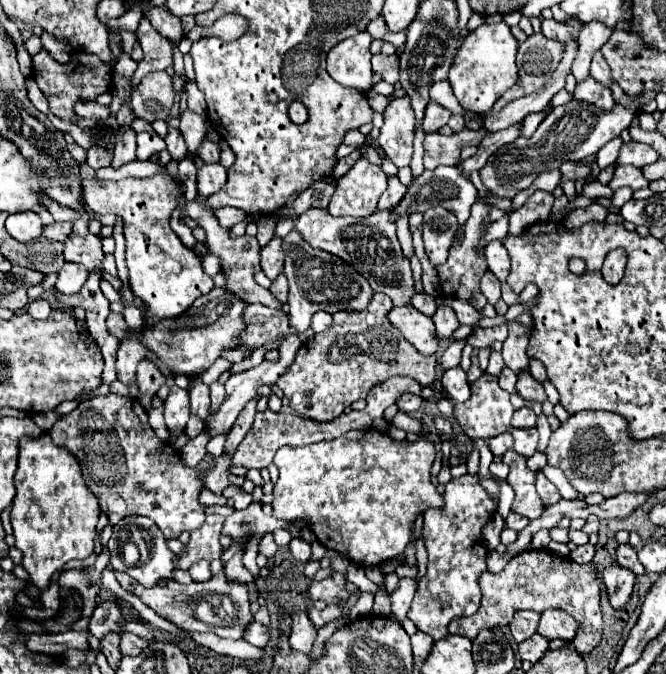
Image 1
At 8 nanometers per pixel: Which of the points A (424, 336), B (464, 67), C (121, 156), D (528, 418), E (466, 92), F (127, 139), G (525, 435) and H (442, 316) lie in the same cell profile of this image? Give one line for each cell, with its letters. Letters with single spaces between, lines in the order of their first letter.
A
B E
C F
D
G
H

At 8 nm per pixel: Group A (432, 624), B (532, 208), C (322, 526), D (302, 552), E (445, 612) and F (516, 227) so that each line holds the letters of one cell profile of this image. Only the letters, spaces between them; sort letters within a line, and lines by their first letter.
A E
B F
C
D

